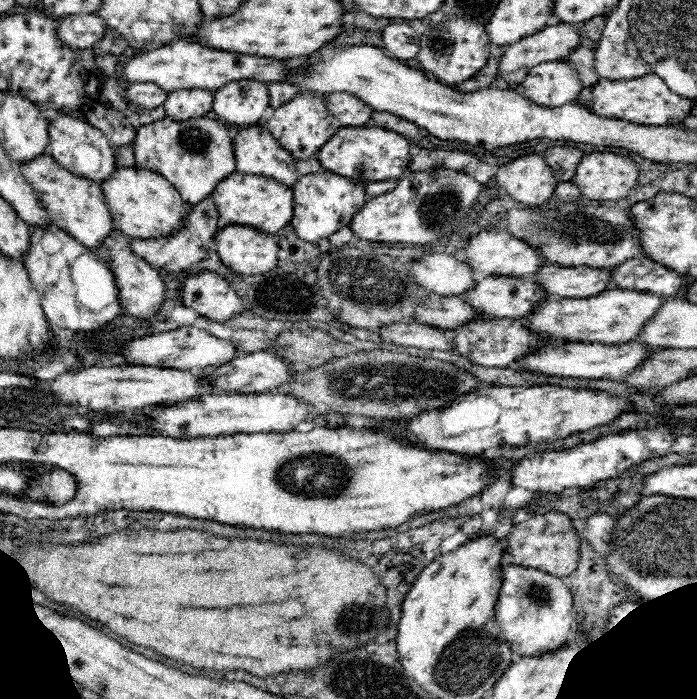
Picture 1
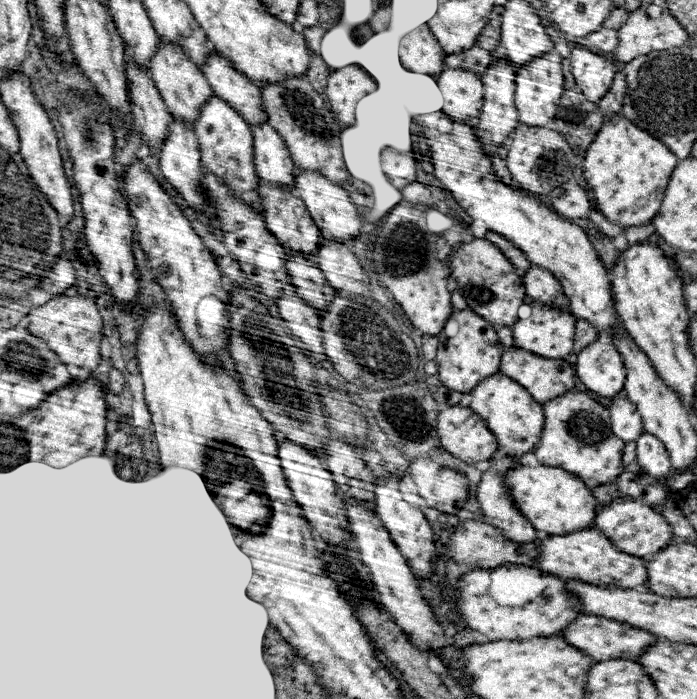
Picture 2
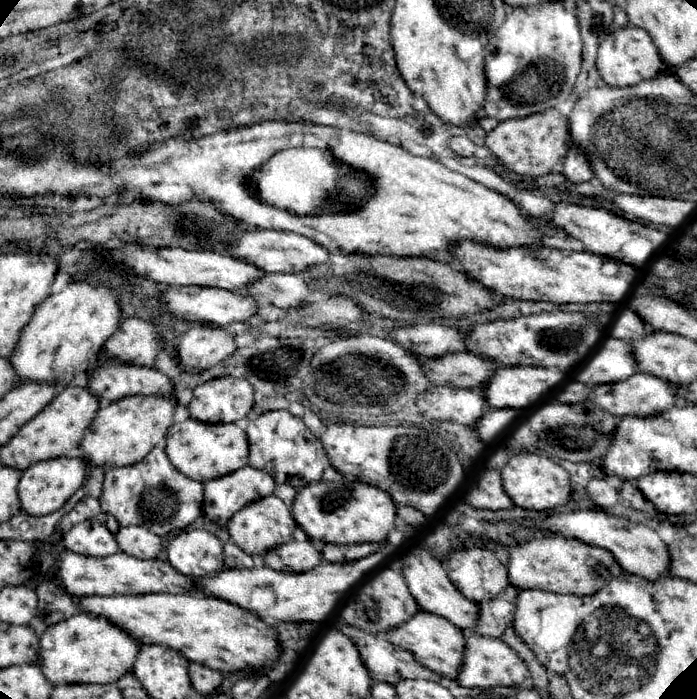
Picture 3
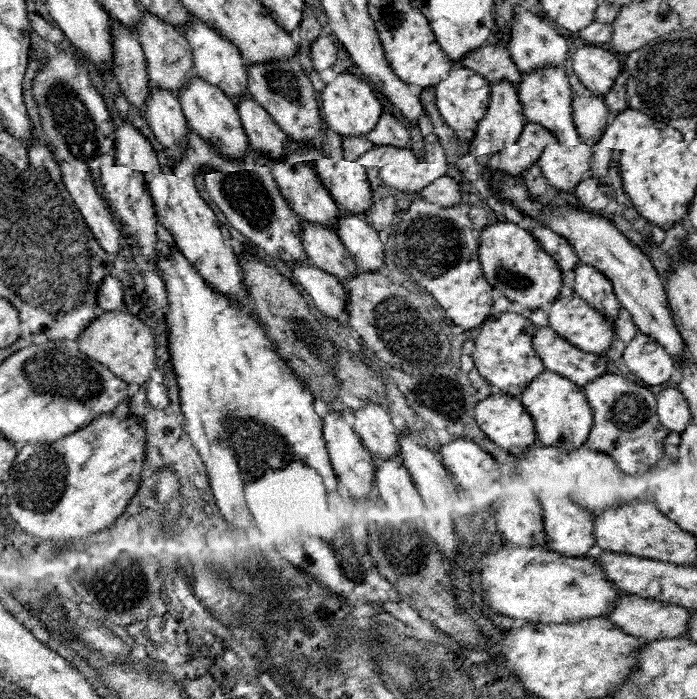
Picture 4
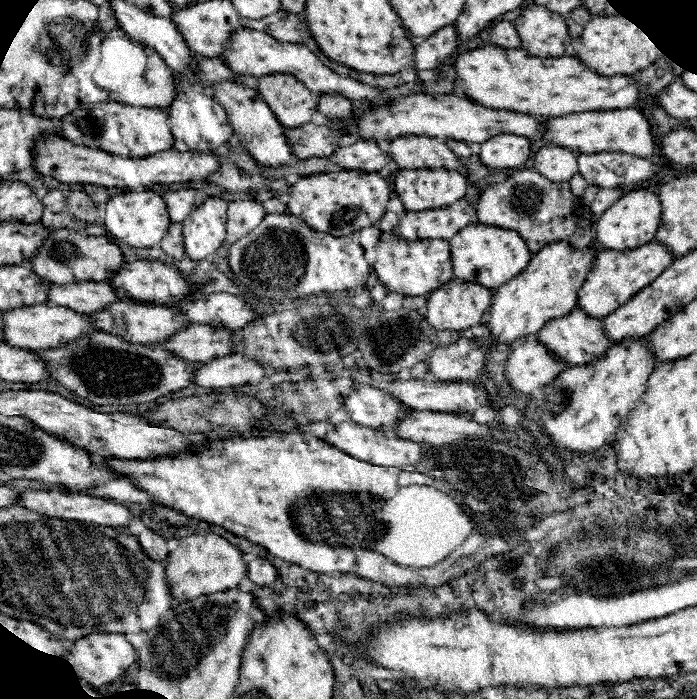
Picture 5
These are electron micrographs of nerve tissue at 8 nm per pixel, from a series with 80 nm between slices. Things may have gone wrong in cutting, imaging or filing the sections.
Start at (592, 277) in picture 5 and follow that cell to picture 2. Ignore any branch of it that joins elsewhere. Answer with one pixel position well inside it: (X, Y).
(586, 555)

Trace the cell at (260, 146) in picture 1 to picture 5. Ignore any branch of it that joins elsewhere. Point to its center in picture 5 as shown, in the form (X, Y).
(444, 223)

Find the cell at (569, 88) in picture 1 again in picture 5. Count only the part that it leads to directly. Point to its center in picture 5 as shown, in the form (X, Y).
(199, 122)

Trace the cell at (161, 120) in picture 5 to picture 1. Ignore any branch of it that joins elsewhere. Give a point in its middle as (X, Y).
(646, 100)

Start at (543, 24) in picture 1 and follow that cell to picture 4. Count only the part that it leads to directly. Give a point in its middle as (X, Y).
(546, 95)

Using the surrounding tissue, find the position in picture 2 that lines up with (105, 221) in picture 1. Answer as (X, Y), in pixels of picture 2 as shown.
(564, 546)

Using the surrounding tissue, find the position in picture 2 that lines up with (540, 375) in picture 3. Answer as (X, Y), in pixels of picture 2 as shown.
(259, 199)

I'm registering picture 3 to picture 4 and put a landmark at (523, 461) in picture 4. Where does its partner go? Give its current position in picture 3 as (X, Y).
(186, 390)

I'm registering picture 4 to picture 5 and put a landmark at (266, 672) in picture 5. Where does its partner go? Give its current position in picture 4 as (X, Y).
(78, 463)

